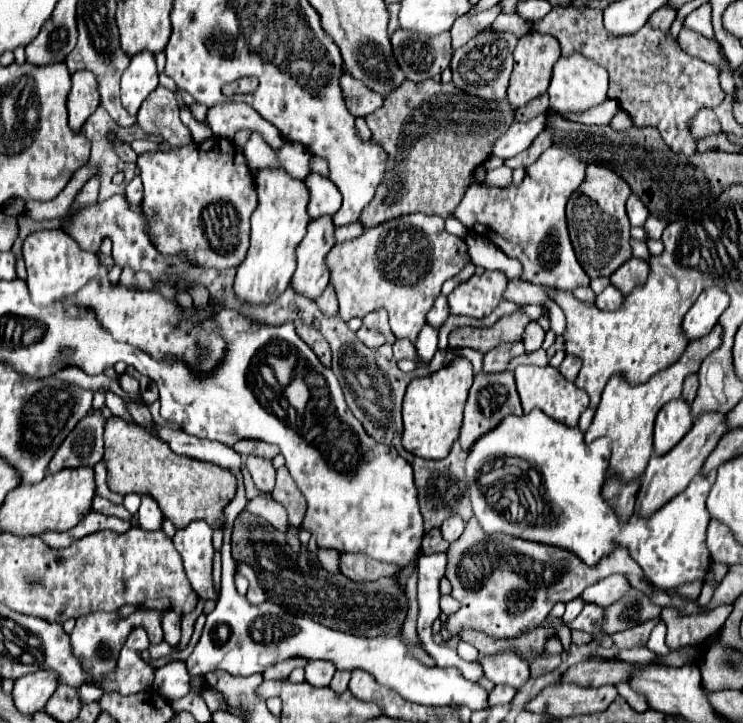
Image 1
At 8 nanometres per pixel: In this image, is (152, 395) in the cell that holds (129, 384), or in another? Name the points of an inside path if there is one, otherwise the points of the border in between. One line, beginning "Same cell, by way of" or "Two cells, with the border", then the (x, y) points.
Two cells, with the border (126, 373), (128, 375), (131, 375), (132, 377), (135, 377), (139, 381), (143, 402)

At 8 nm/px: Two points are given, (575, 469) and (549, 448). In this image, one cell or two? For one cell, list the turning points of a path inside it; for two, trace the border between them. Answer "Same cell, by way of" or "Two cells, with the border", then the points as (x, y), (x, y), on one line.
Same cell, by way of (559, 460)

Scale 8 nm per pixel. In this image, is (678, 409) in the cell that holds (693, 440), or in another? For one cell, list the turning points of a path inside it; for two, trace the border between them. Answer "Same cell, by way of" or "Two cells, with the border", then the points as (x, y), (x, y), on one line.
Two cells, with the border (653, 454), (663, 455), (670, 451), (672, 447), (675, 447), (684, 438), (684, 435), (690, 431), (692, 425), (694, 425), (695, 418)

